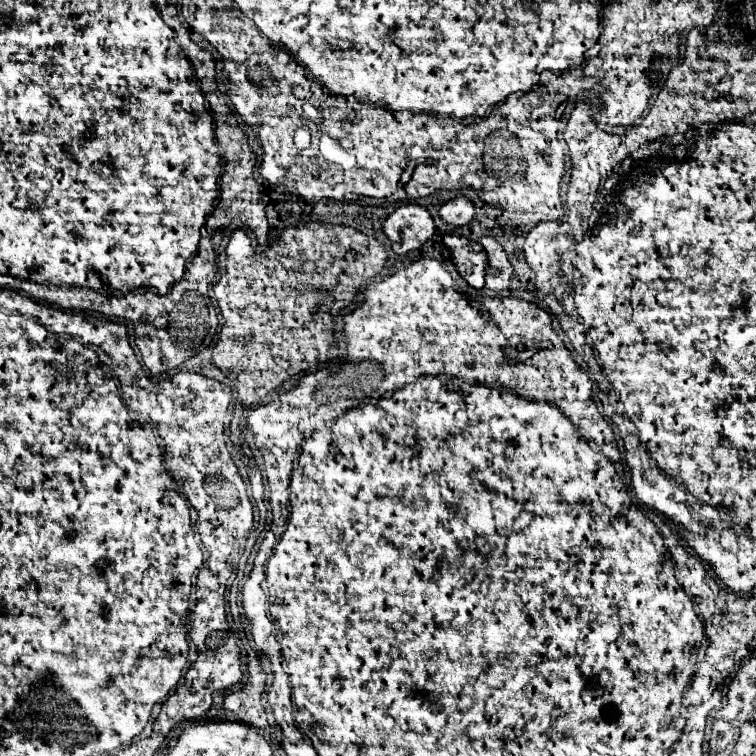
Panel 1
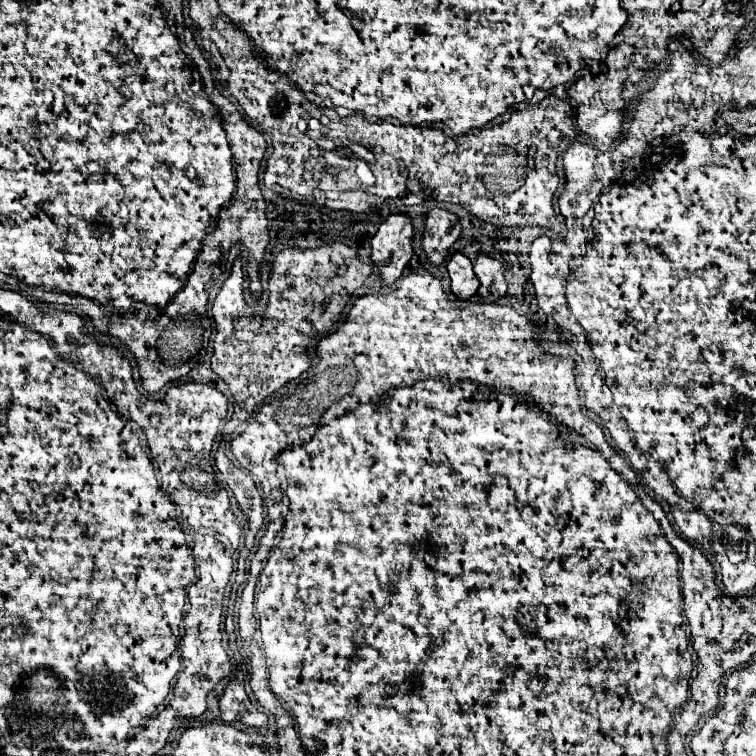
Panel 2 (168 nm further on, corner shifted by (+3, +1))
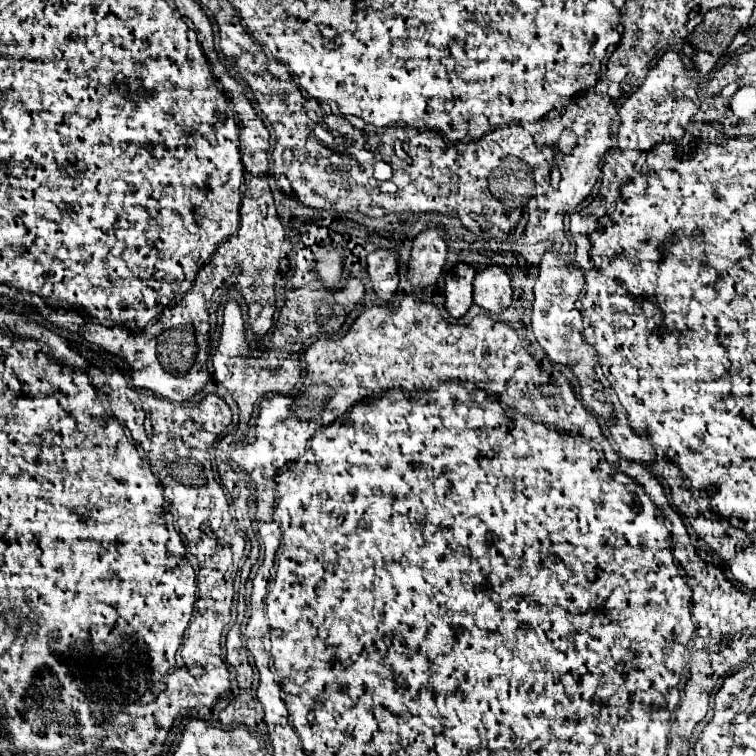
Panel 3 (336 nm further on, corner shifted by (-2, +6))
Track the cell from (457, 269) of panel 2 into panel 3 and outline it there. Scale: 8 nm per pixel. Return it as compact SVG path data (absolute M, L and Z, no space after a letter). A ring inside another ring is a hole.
M458 264L446 274L446 310L460 318L472 304L472 282L476 276L476 268L470 264Z

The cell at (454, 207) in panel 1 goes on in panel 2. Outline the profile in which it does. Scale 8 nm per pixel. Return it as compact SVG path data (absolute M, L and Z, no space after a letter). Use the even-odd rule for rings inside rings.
M431 209L427 213L421 247L431 265L441 265L445 261L445 255L449 247L459 239L459 233L461 221L457 215L443 209Z

